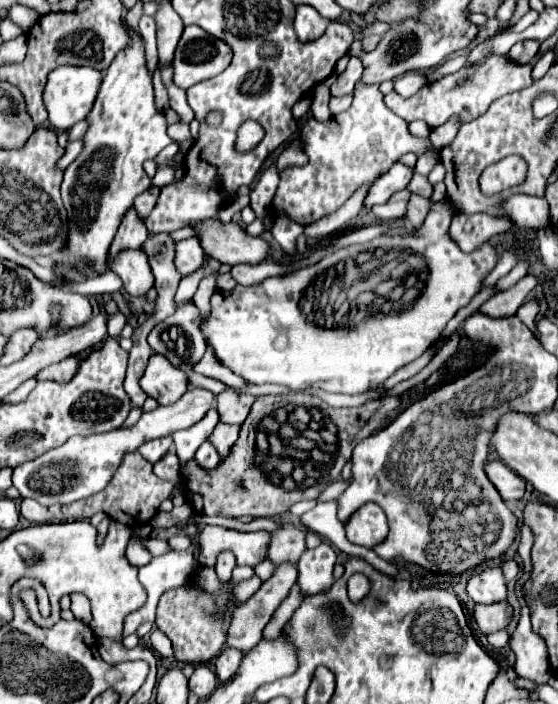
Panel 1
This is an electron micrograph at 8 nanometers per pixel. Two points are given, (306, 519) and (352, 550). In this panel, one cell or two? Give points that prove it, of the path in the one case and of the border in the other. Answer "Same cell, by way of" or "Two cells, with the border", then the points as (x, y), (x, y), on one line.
Same cell, by way of (330, 529)

